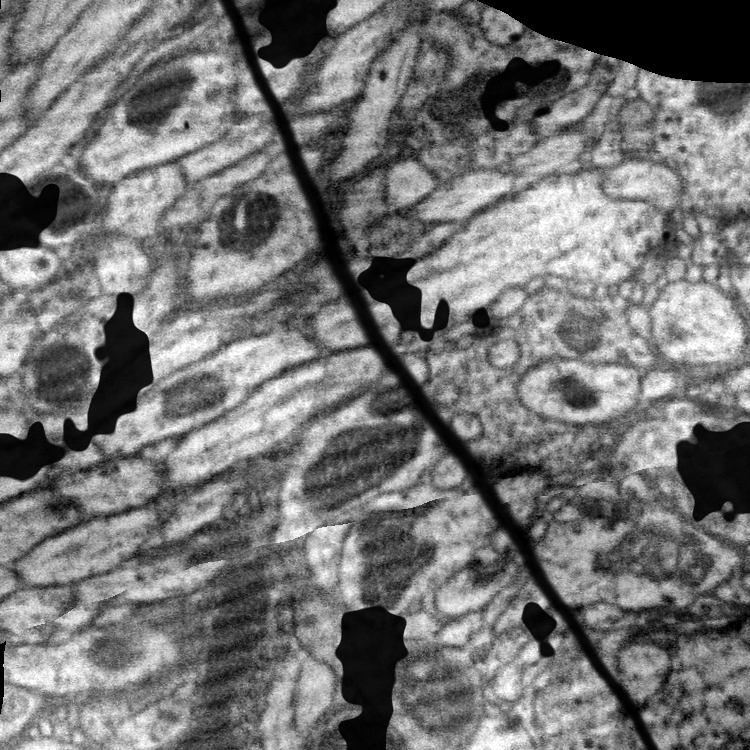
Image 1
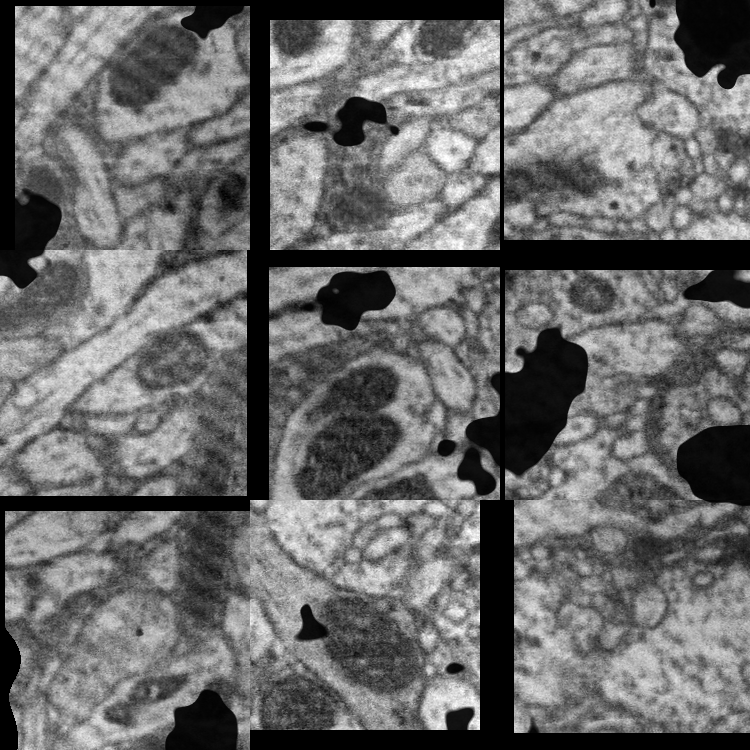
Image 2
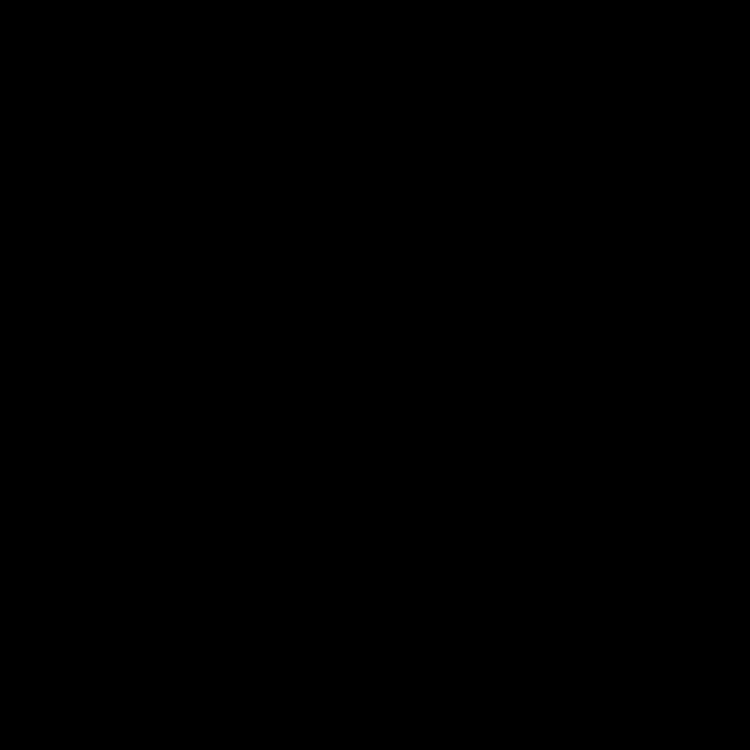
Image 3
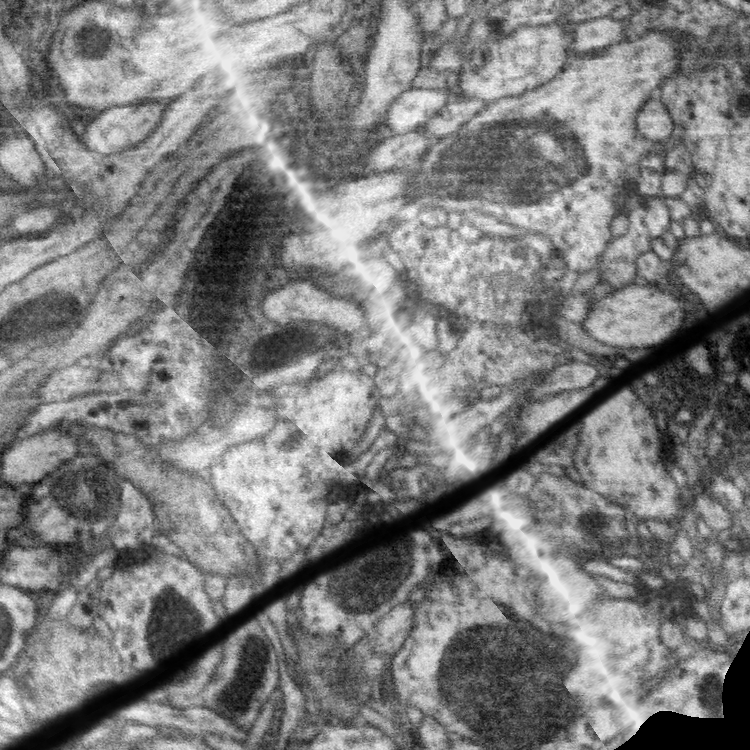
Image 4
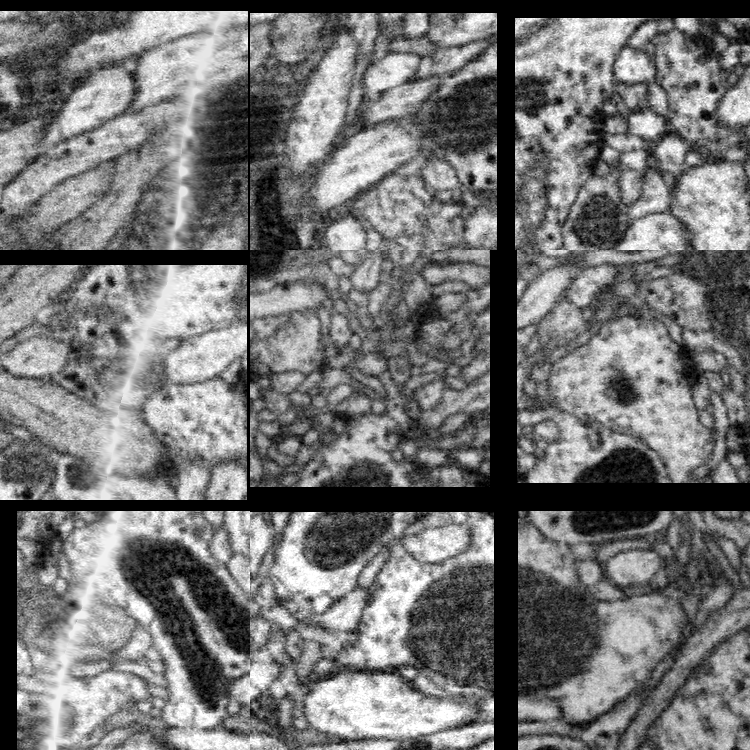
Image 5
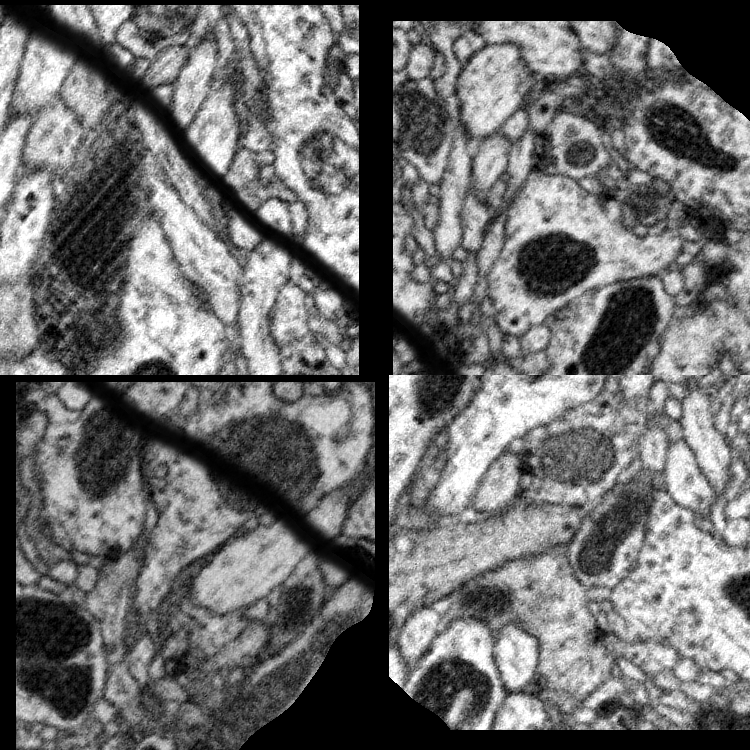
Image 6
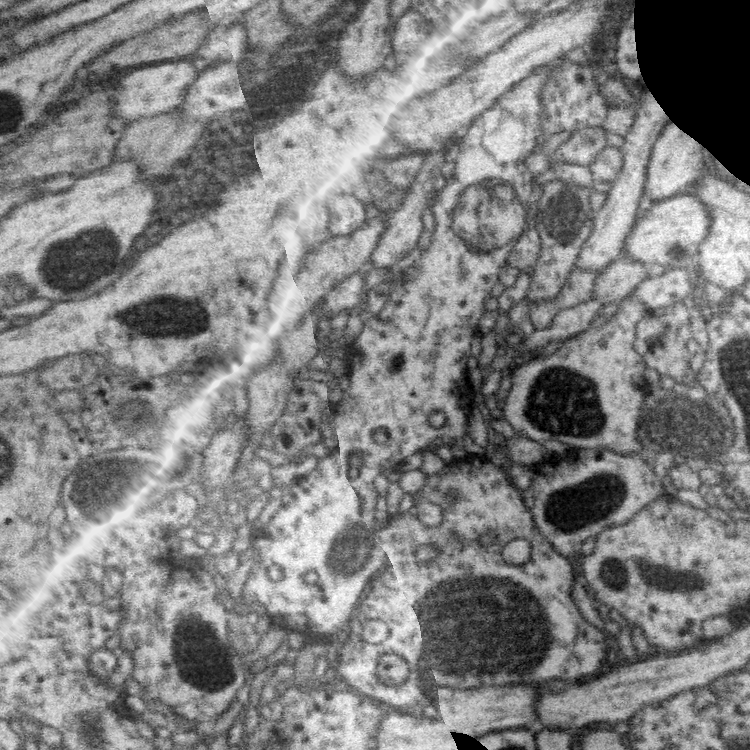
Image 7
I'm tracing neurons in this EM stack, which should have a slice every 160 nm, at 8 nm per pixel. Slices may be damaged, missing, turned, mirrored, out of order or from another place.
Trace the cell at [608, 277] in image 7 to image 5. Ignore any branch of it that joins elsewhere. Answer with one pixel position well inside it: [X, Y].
[586, 289]

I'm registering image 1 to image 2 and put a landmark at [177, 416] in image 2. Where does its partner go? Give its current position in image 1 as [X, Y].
[190, 453]

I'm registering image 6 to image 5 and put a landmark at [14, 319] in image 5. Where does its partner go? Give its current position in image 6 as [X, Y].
[443, 481]

